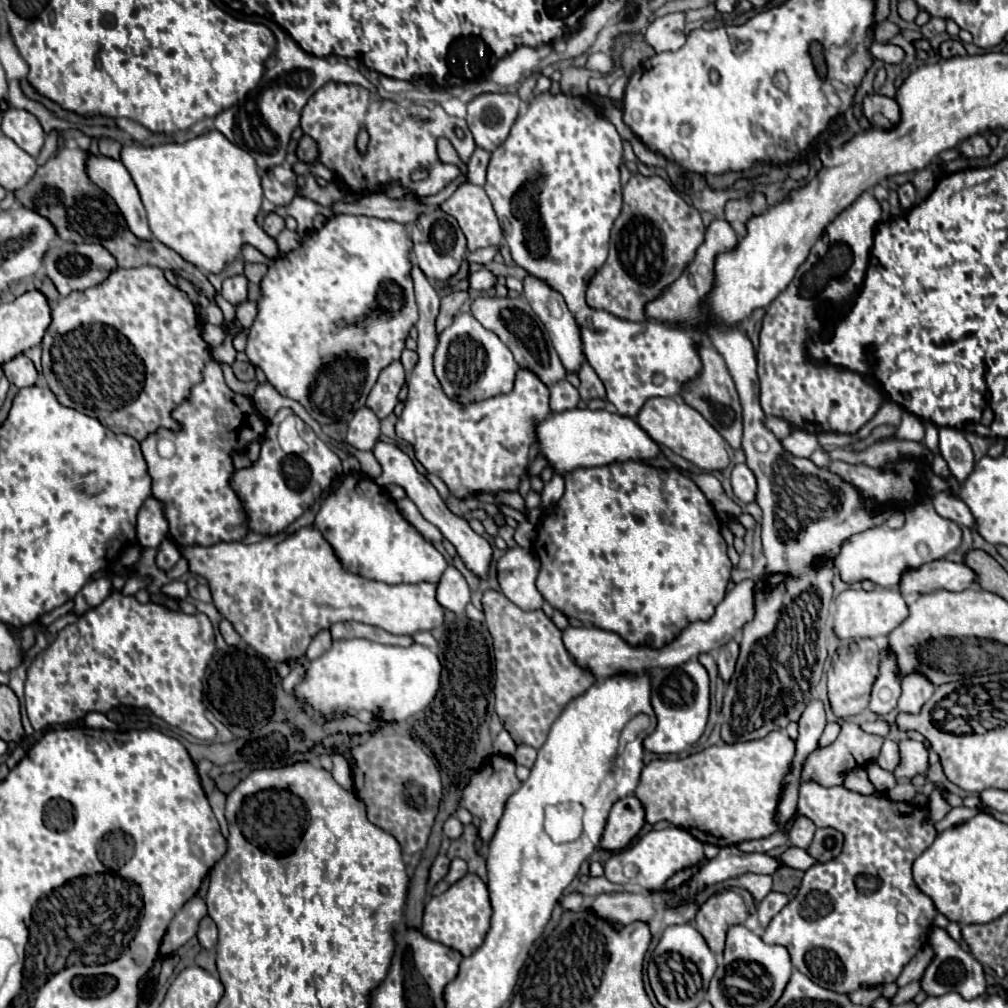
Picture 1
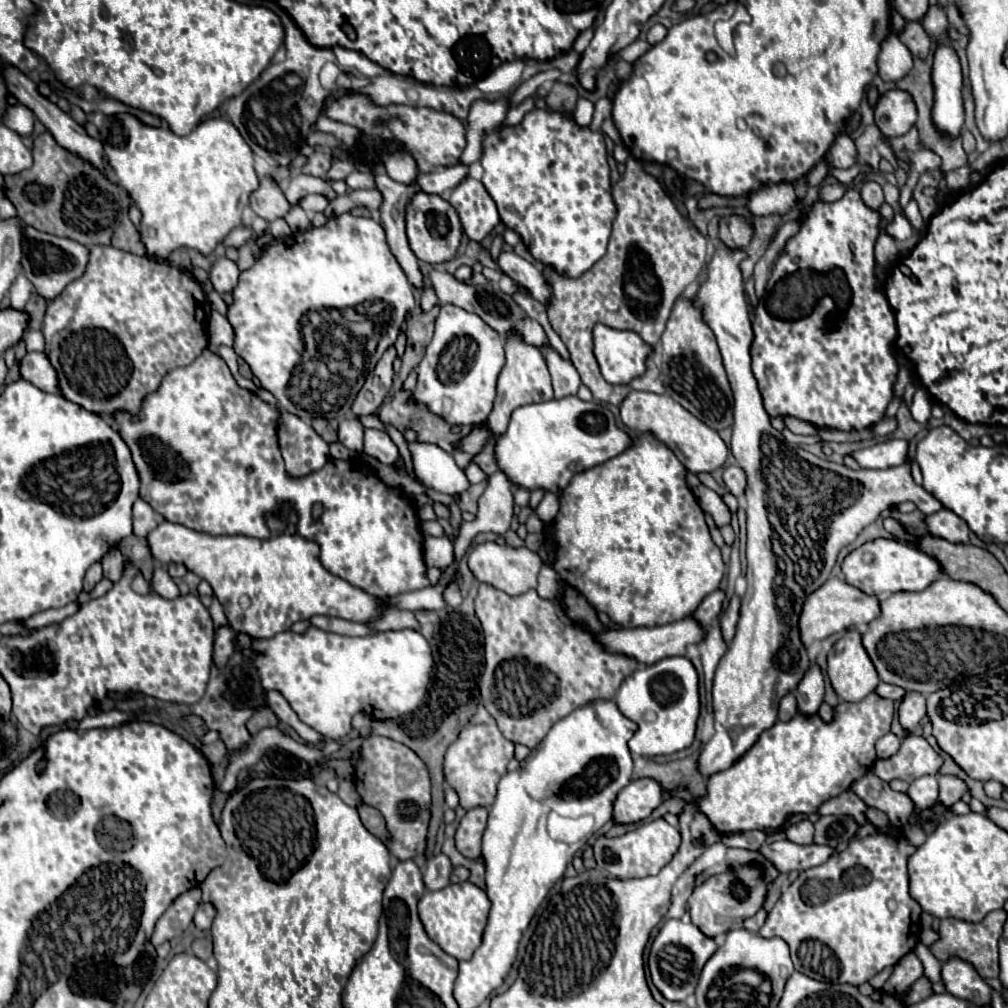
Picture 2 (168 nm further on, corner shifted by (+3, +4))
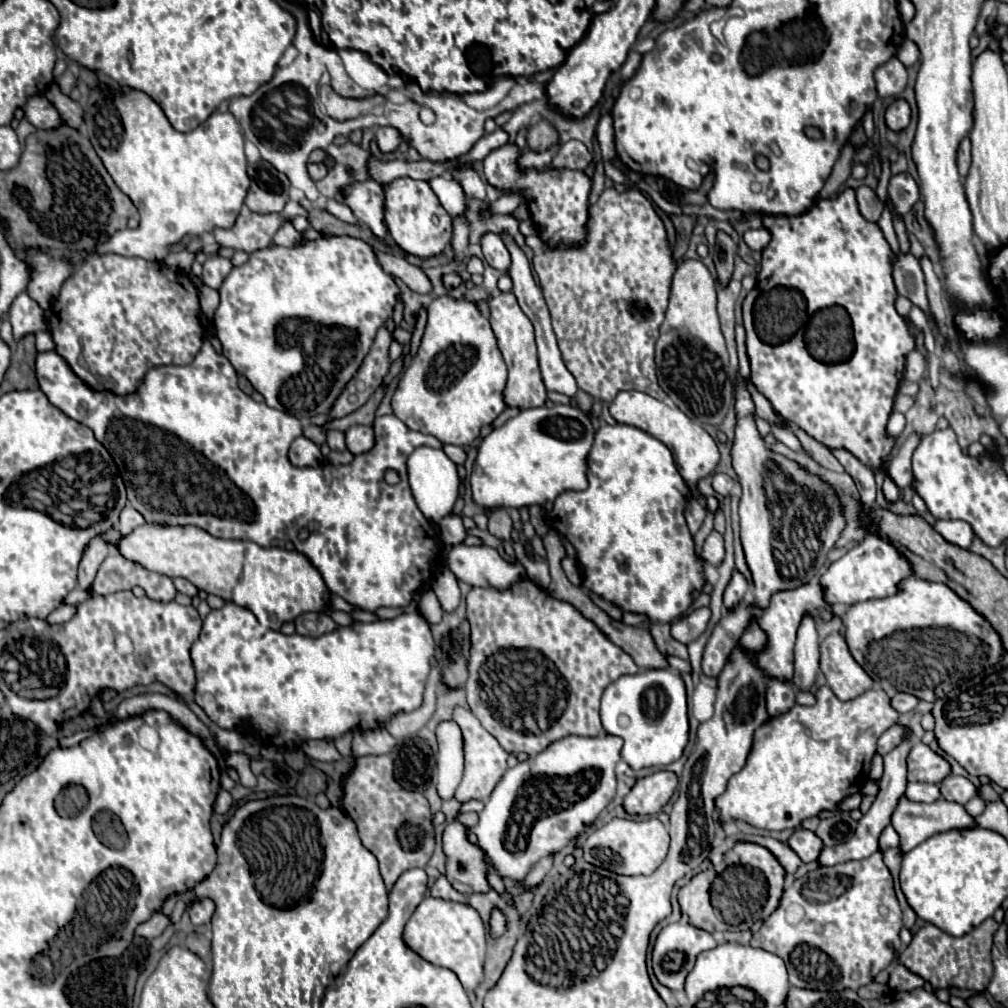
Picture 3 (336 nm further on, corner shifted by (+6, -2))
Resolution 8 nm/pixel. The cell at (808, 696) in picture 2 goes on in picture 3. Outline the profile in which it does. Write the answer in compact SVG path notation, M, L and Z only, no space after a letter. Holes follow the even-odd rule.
M807 613L801 619L801 625L797 629L797 641L795 641L795 685L797 689L809 689L815 683L817 671L819 671L819 637L815 629L815 619Z

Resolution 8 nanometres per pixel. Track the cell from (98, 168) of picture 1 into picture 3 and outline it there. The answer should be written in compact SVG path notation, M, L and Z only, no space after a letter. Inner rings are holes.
M33 95L25 105L25 117L39 129L53 129L61 125L57 109L43 95Z

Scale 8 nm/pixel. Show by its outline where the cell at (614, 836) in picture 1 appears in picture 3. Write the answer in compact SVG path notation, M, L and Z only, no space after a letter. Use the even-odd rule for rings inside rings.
M657 771L653 775L637 779L623 805L631 815L653 815L661 811L675 789L677 775L673 771Z

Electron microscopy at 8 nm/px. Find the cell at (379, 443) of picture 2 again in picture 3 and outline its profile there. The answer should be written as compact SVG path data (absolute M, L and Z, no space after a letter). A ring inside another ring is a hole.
M353 425L345 431L345 443L347 443L347 449L353 453L353 455L359 455L359 453L365 453L373 447L375 443L375 437L373 437L373 429L369 425Z

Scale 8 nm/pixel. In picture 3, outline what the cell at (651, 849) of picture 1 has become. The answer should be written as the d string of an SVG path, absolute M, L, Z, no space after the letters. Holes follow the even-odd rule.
M615 817L587 837L583 853L585 853L585 861L609 869L613 873L649 875L663 863L667 849L669 849L669 833L657 817L649 817L645 821Z

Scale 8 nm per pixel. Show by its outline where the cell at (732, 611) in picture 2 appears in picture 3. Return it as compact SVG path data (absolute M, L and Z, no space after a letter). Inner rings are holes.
M735 569L731 575L731 581L723 593L723 603L727 609L733 609L737 603L741 603L745 599L745 593L749 589L749 581Z

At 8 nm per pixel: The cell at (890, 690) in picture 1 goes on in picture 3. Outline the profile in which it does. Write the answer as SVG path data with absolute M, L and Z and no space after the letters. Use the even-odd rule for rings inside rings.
M895 693L895 695L891 697L891 705L893 705L899 713L909 713L909 711L913 711L917 703L919 703L919 699L913 697L913 695L909 695L909 693Z

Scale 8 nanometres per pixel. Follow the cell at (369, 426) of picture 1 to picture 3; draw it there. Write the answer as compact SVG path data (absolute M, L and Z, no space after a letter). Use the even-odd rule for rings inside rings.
M327 431L327 445L333 451L343 451L345 449L345 435L341 431Z

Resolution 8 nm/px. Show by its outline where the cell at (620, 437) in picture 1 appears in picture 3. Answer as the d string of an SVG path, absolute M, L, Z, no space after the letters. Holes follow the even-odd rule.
M571 405L523 409L483 439L473 473L469 477L471 497L479 507L529 507L555 501L563 491L587 487L587 453L595 429L589 417Z

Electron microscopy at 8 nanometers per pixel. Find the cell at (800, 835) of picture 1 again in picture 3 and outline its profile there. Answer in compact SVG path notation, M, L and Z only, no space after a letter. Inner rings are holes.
M801 827L795 829L795 833L789 837L787 843L801 857L803 863L817 861L817 857L821 855L821 849L823 849L823 841L813 831L807 831Z

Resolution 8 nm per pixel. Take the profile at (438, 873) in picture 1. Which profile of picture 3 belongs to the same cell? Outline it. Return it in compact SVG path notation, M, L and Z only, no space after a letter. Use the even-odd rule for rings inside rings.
M439 877L435 881L435 885L431 887L431 895L433 897L439 897L439 899L447 899L447 901L459 901L459 903L467 903L467 897L459 891L455 891L451 887L451 883L445 879L445 877Z

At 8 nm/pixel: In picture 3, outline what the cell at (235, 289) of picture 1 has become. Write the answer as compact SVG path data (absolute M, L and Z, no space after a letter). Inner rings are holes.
M211 255L211 257L203 263L203 275L201 275L201 279L203 279L203 283L205 283L207 287L219 289L221 283L223 283L223 279L227 277L227 273L229 273L231 269L233 269L233 265L231 265L229 259L223 259L223 257L219 257L219 255Z

